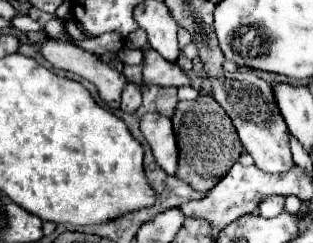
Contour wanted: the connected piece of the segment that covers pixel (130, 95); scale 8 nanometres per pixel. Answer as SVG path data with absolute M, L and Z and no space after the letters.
M126 84L124 90L122 90L122 100L120 100L120 110L122 112L136 112L138 106L142 104L142 92L138 90L138 86L134 84Z

